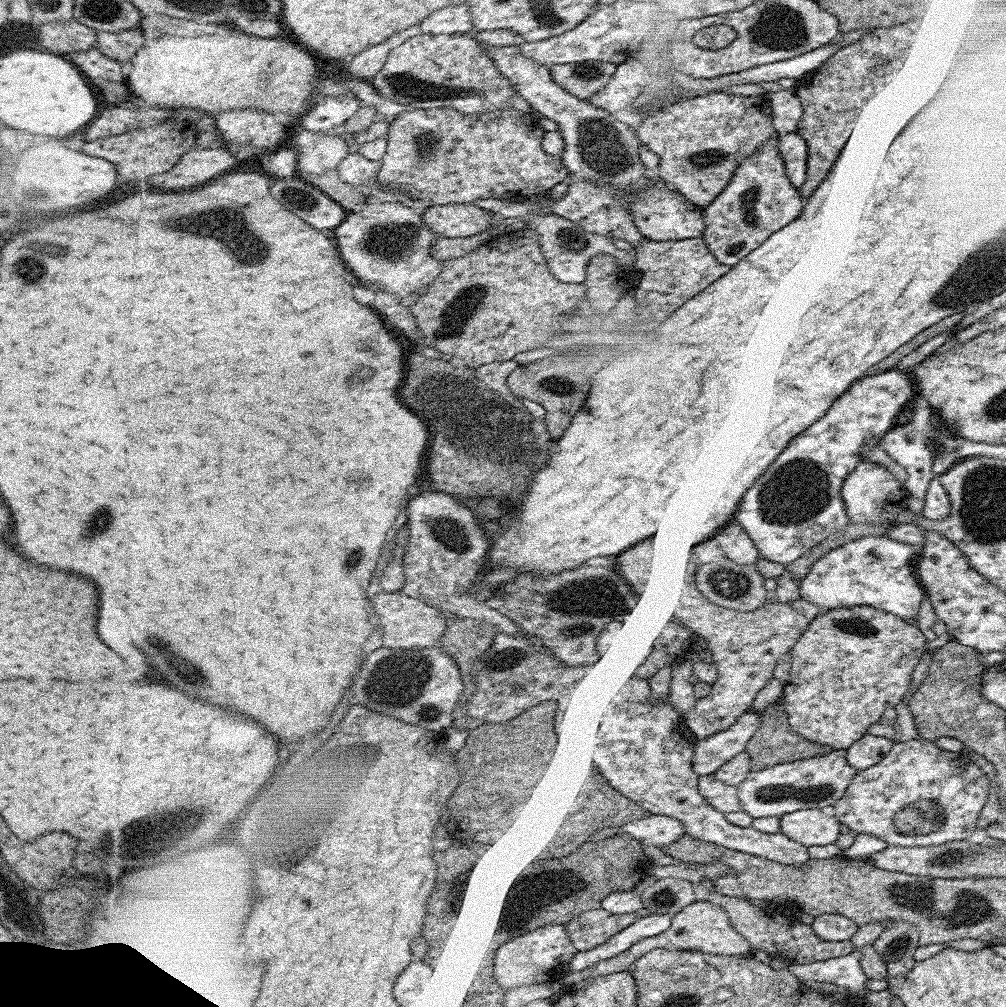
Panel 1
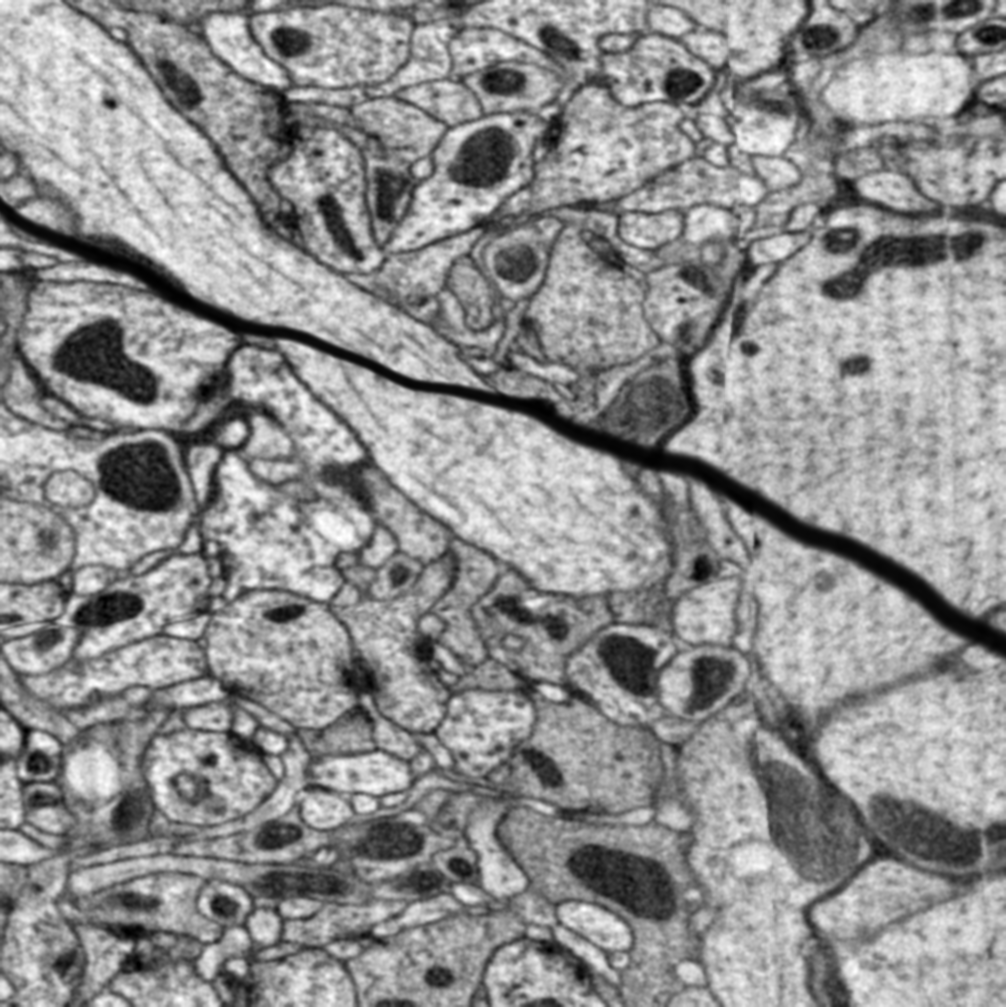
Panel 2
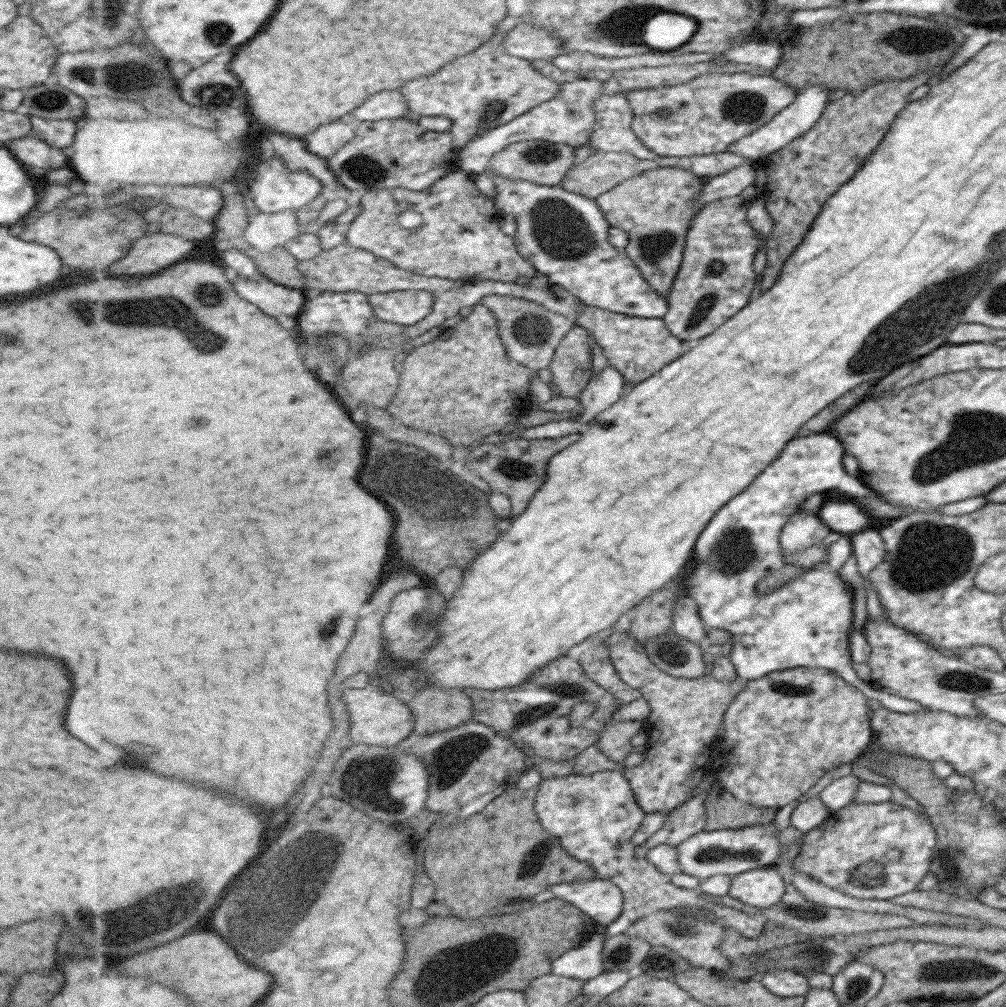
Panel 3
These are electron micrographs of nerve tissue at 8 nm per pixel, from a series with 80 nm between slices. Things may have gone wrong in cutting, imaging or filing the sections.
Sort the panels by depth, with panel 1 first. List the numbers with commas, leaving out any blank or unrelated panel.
1, 3, 2

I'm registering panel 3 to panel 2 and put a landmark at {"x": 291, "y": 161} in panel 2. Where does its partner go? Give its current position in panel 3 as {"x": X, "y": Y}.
{"x": 751, "y": 224}

